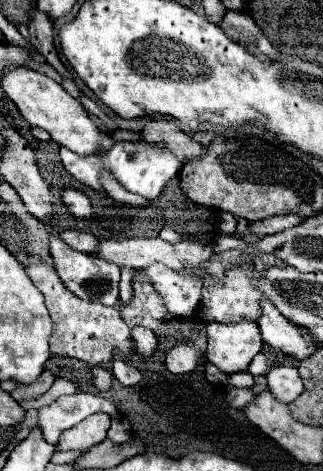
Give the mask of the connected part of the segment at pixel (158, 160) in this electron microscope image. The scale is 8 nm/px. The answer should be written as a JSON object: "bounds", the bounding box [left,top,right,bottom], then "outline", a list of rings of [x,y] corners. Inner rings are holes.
{"bounds":[61,139,181,199],"outline":[[[145,139],[139,141],[117,141],[105,155],[93,155],[93,157],[77,157],[75,153],[71,153],[69,149],[61,147],[61,161],[65,165],[65,169],[83,185],[91,187],[97,193],[105,193],[105,187],[101,183],[101,173],[103,171],[111,171],[113,177],[117,179],[117,183],[121,183],[129,193],[137,193],[145,199],[155,199],[163,187],[167,185],[167,181],[171,177],[175,177],[181,169],[181,161],[167,149],[161,149],[161,145],[157,143],[149,143]]]}

